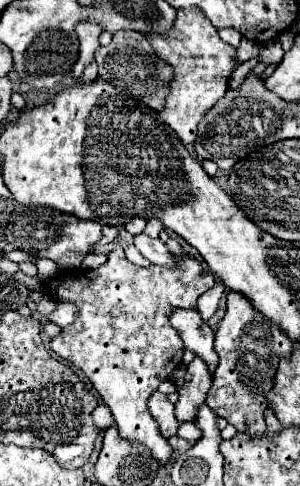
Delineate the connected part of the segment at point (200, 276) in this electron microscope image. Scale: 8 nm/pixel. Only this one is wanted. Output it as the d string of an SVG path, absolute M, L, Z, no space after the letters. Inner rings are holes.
M115 248L109 254L109 260L97 270L61 272L47 286L47 292L55 300L69 300L79 306L77 320L71 326L63 328L63 334L59 338L51 340L51 350L59 358L83 370L83 374L91 380L93 388L101 394L103 404L111 408L111 414L119 428L119 436L123 440L143 444L159 462L159 468L167 466L173 460L173 450L157 430L157 422L151 418L147 410L147 400L157 390L157 386L163 380L167 380L167 376L181 364L181 356L183 356L183 342L177 330L169 326L169 312L173 308L195 308L197 298L215 284L213 274L209 270L203 270L195 258L187 256L185 252L177 258L181 258L181 264L183 264L179 270L169 270L163 266L141 268L125 258L123 248Z

